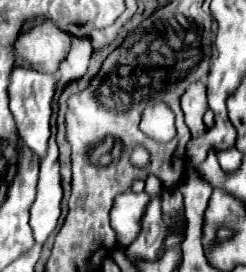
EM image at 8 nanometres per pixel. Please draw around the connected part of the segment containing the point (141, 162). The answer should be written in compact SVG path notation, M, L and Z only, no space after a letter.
M135 146L131 152L131 164L135 168L147 168L149 164L149 152L143 146Z

